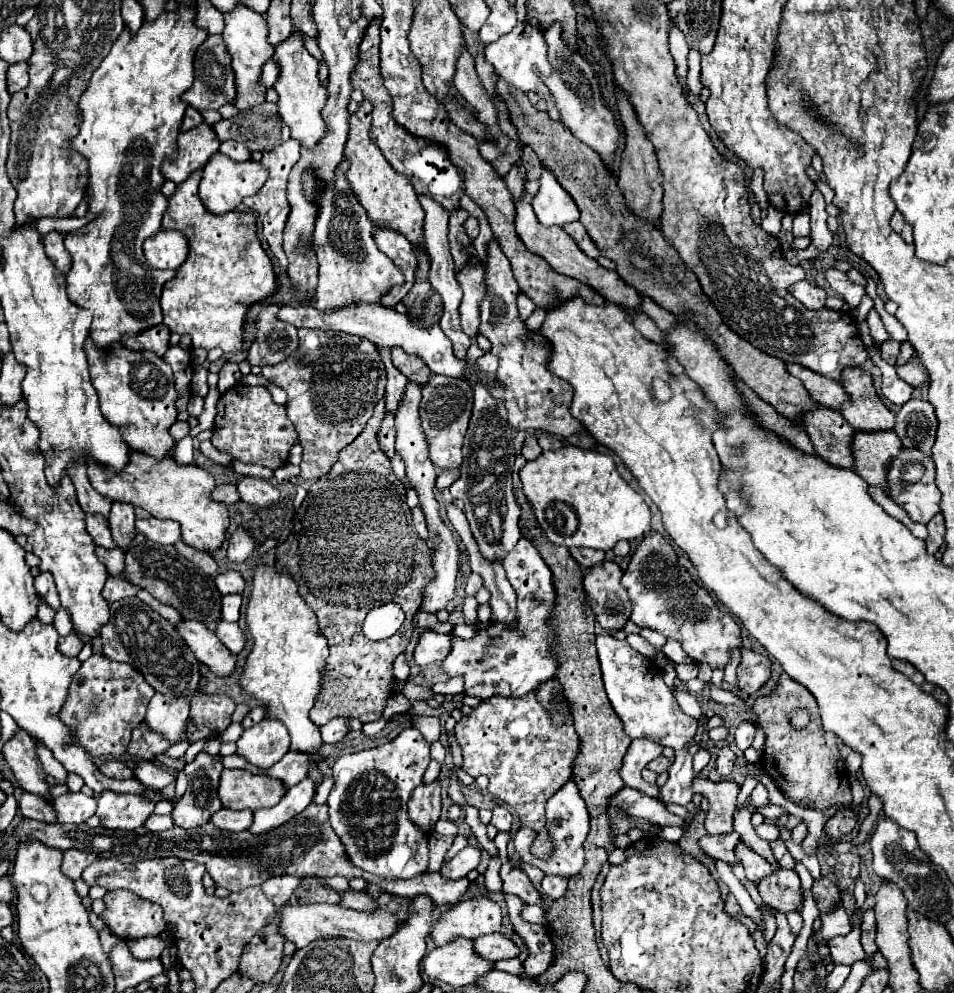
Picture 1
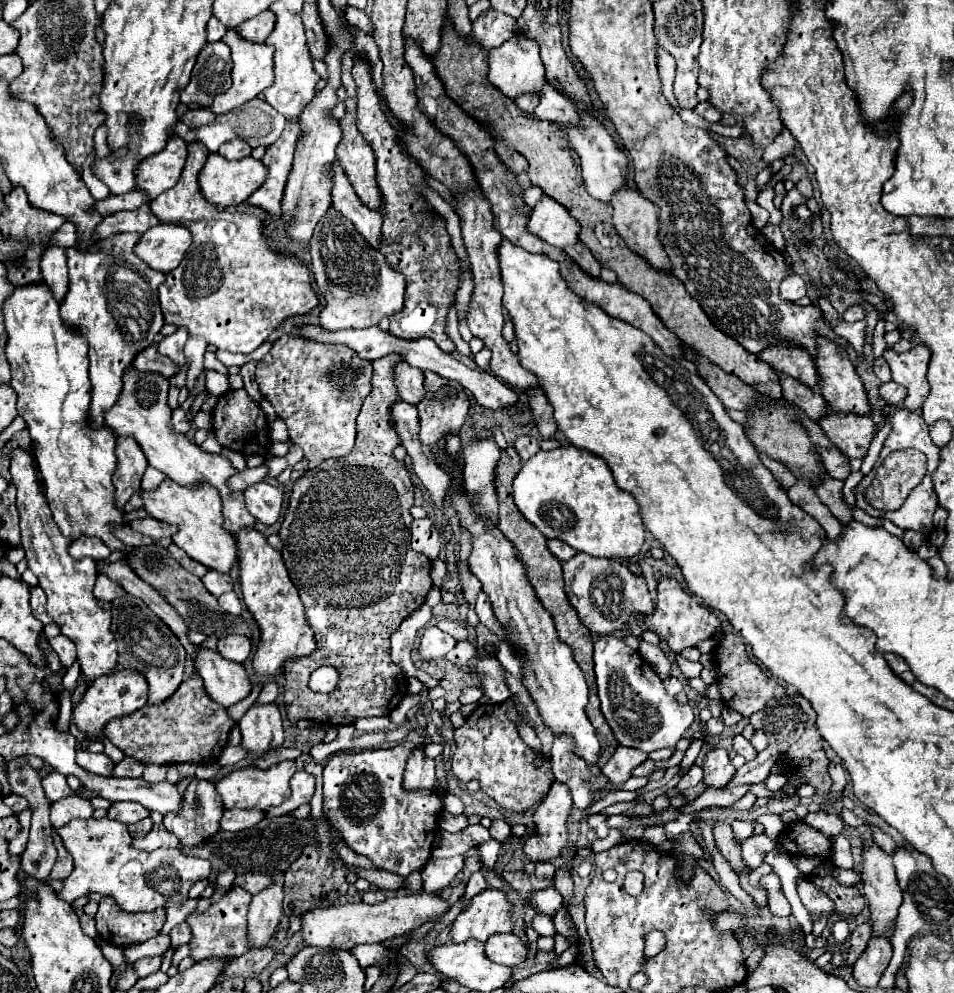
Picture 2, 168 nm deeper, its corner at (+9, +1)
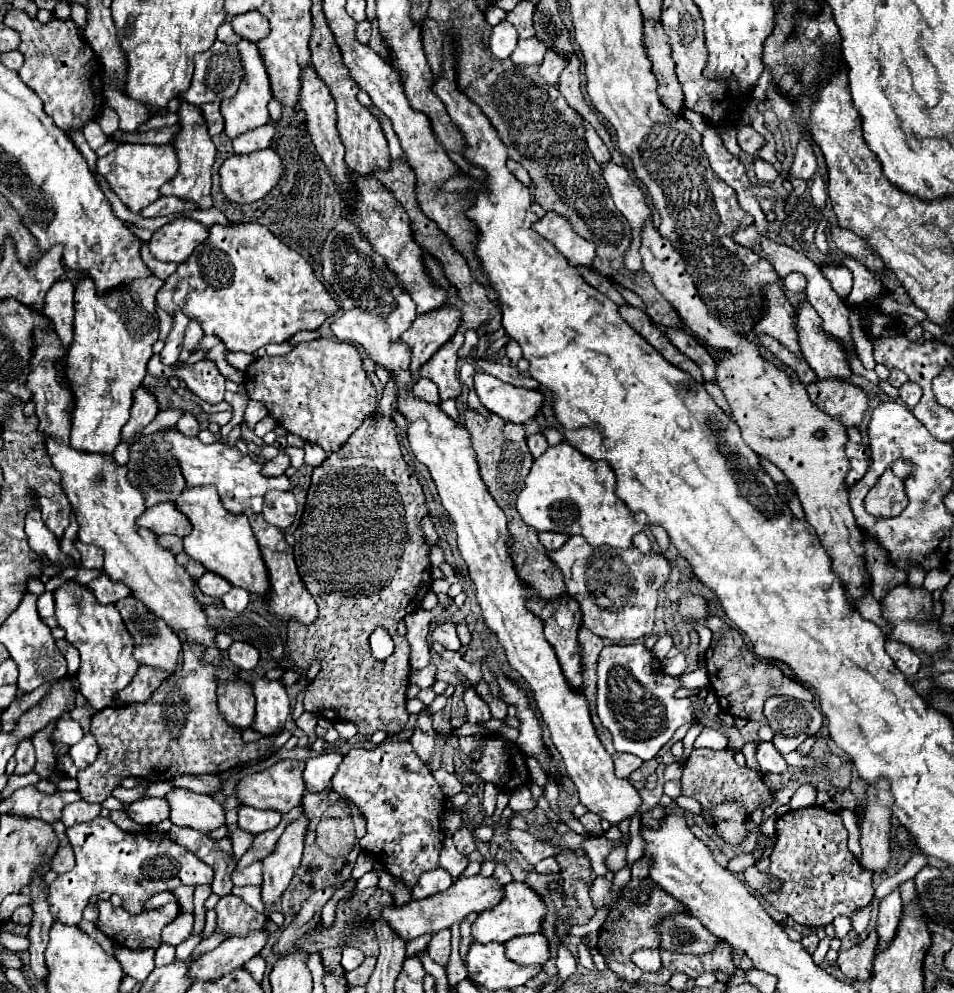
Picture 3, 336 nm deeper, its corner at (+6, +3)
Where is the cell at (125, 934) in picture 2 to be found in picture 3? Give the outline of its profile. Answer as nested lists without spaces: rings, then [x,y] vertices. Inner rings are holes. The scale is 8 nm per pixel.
[[[98,900],[98,908],[100,908],[100,916],[96,920],[96,926],[108,936],[112,938],[118,946],[130,948],[130,950],[142,950],[142,948],[158,948],[162,944],[162,928],[168,926],[178,914],[180,914],[180,904],[178,902],[168,902],[156,910],[142,910],[140,914],[130,914],[124,908],[116,908],[110,902]]]

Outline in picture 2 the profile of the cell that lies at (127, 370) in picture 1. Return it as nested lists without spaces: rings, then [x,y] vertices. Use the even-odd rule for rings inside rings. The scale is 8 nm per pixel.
[[[127,366],[123,374],[123,390],[119,400],[103,414],[105,424],[115,430],[117,436],[131,436],[141,446],[143,454],[149,460],[149,466],[165,472],[171,480],[175,480],[181,486],[193,486],[195,482],[209,482],[215,486],[223,498],[223,528],[231,534],[237,534],[243,528],[253,528],[255,518],[247,512],[243,492],[231,494],[225,486],[227,478],[237,472],[227,458],[221,454],[209,454],[203,452],[197,444],[193,444],[185,434],[177,434],[171,424],[171,408],[167,406],[167,390],[169,380],[163,378],[157,372],[137,370],[133,366]]]

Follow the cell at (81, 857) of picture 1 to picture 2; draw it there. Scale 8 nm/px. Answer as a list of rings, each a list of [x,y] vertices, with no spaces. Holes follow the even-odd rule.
[[[53,830],[53,840],[55,840],[55,848],[57,848],[59,856],[57,856],[57,862],[55,862],[49,878],[53,878],[53,880],[65,880],[73,872],[73,858],[67,852],[67,848],[63,846],[63,840],[59,838],[59,834],[55,830]]]

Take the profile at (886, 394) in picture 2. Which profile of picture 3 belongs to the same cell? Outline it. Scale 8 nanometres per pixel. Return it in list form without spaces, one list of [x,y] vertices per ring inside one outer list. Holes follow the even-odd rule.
[[[906,382],[906,384],[900,388],[900,400],[902,400],[908,408],[916,406],[916,404],[920,402],[920,398],[922,398],[922,388],[920,388],[916,382]]]

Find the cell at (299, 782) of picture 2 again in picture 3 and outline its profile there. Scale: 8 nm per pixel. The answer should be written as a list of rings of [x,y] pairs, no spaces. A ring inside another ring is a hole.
[[[328,752],[328,754],[320,754],[316,758],[310,758],[306,762],[306,770],[304,770],[306,788],[314,790],[314,792],[330,788],[330,780],[336,774],[342,758],[344,756],[338,752]]]

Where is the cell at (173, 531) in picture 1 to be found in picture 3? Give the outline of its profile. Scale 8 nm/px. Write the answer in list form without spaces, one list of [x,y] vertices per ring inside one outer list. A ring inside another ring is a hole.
[[[162,502],[160,506],[148,508],[146,514],[140,518],[138,526],[148,528],[154,534],[174,534],[180,538],[192,532],[190,520],[172,502]]]

